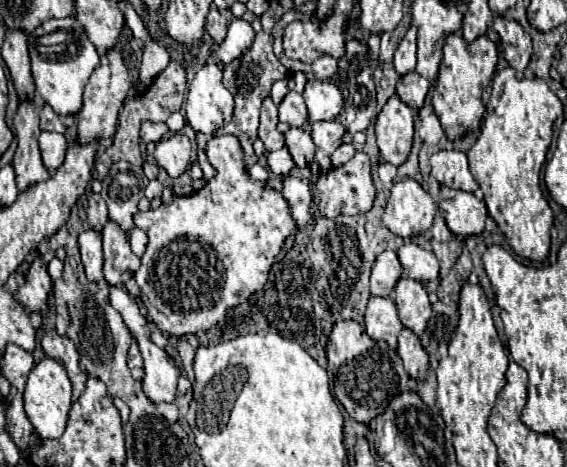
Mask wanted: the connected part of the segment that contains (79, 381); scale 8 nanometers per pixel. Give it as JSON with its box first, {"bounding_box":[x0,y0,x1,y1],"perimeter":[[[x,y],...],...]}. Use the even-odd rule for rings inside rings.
{"bounding_box":[41,331,87,401],"perimeter":[[[45,331],[41,345],[49,357],[53,357],[55,361],[59,361],[65,367],[65,371],[73,383],[73,401],[77,401],[85,389],[87,375],[79,367],[79,355],[77,355],[73,341],[69,337],[59,337],[55,331]]]}

